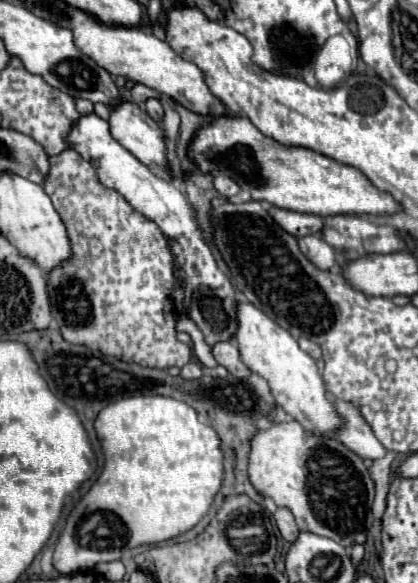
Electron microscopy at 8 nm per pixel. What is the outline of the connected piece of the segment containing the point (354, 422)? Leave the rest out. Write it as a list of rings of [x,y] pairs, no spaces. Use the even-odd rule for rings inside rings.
[[[337,400],[337,408],[339,408],[339,414],[347,416],[347,428],[343,428],[343,432],[339,432],[337,438],[349,450],[359,454],[367,462],[385,456],[385,448],[375,438],[371,426],[367,424],[367,420],[359,412],[359,408],[355,404],[343,402],[343,400]]]

